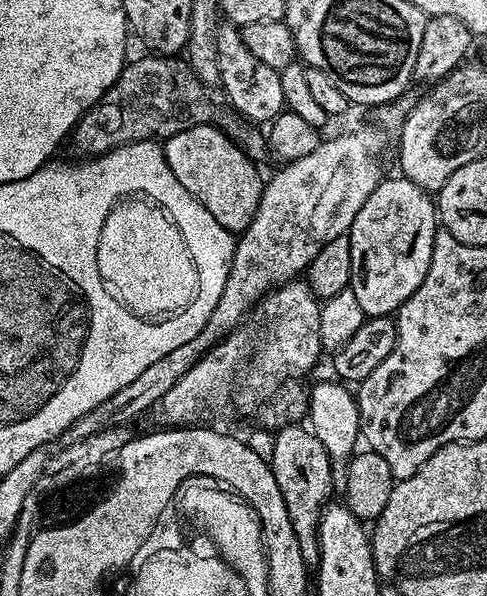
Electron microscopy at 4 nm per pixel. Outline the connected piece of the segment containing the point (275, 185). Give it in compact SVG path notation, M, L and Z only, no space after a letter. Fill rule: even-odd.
M362 125L359 129L354 129L351 133L342 133L339 137L334 137L331 141L323 140L316 147L316 151L312 151L312 155L304 155L304 159L296 159L295 161L285 162L281 166L282 170L279 173L274 173L265 182L262 189L262 198L258 200L258 210L254 213L254 218L250 220L248 228L242 230L240 236L237 238L234 246L234 258L232 259L232 267L228 271L228 283L224 283L224 291L220 295L220 303L216 303L216 311L212 311L212 316L208 319L208 323L204 327L204 331L200 331L200 335L196 335L196 339L188 339L188 343L184 343L184 347L176 347L176 351L168 351L168 355L164 355L164 359L156 359L156 363L152 363L152 367L148 367L144 372L138 376L137 379L132 379L132 383L128 383L128 387L120 387L120 391L116 391L116 395L112 395L112 399L104 399L104 403L100 403L100 407L94 407L88 415L81 417L77 423L74 424L67 433L62 434L60 441L62 445L71 445L72 443L80 443L80 439L88 439L88 435L96 435L105 429L112 429L115 427L129 426L129 421L137 419L141 413L146 413L154 404L161 402L167 395L168 391L172 389L174 384L178 382L192 366L197 363L199 359L206 354L213 345L224 340L231 331L246 320L248 314L253 310L254 306L275 287L281 287L288 281L295 280L299 275L305 274L306 270L310 268L312 259L316 259L316 255L325 245L332 239L349 234L350 225L356 219L356 211L360 211L360 207L364 207L364 203L368 199L368 195L372 195L372 191L377 187L379 181L383 180L384 172L382 173L382 133L378 129L373 129L370 125Z

